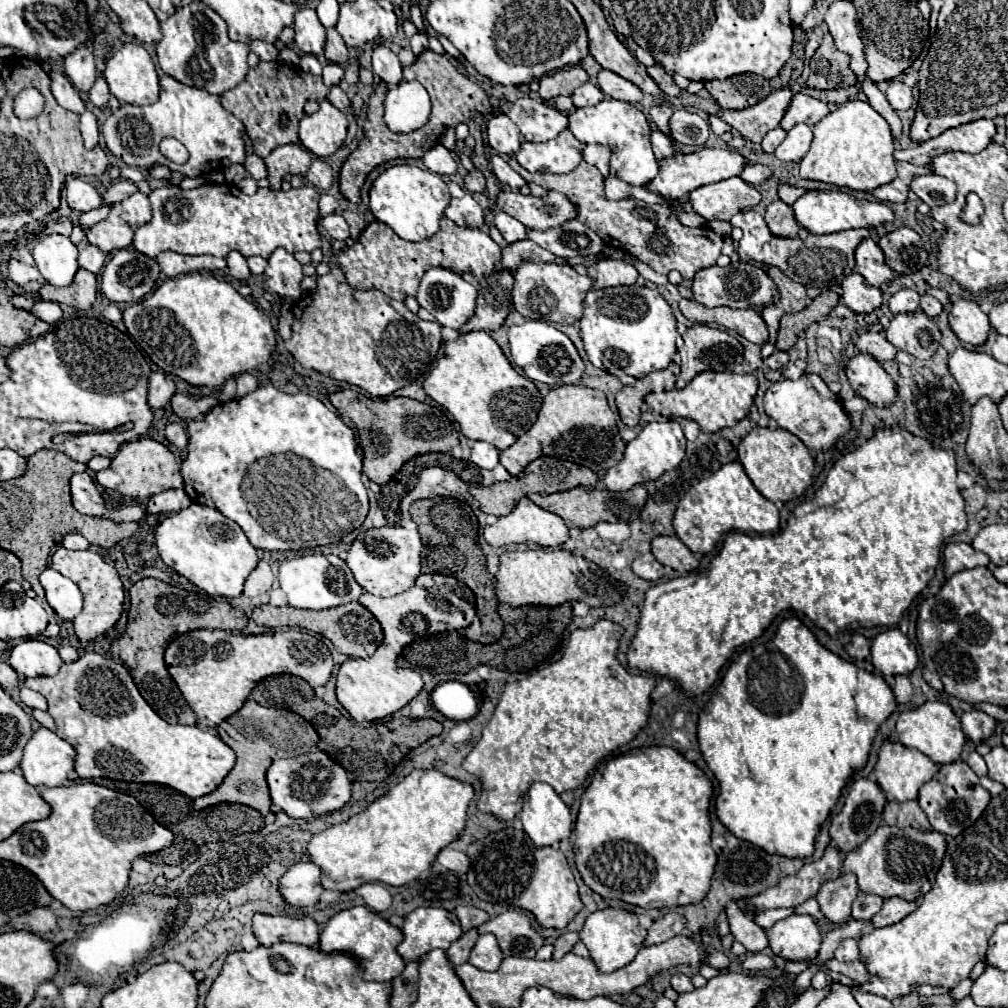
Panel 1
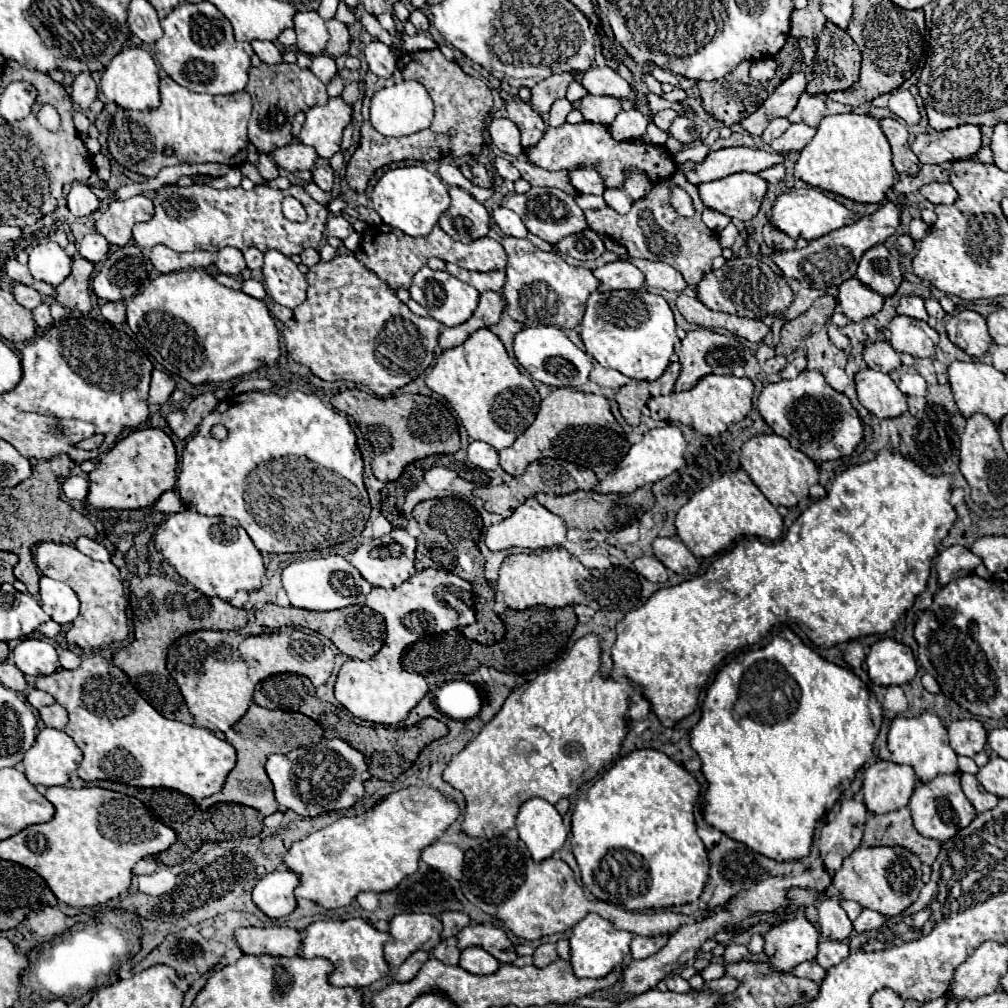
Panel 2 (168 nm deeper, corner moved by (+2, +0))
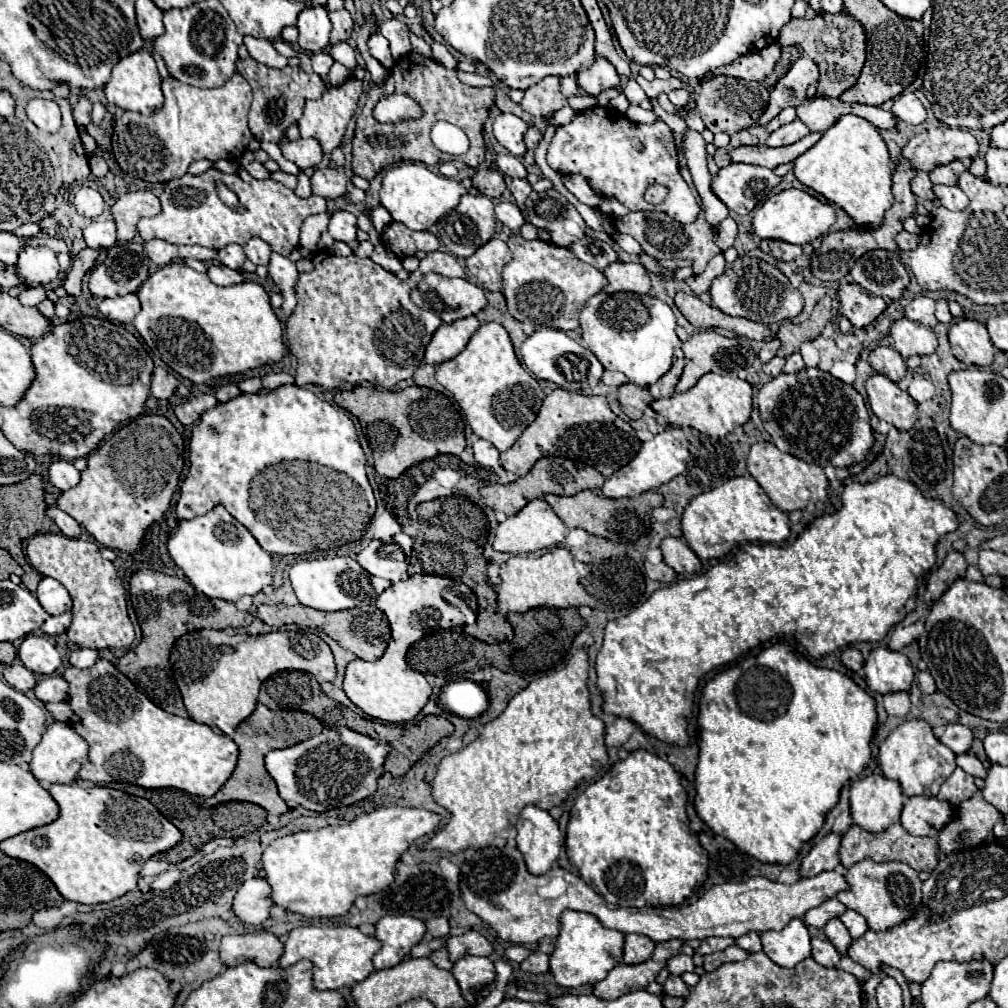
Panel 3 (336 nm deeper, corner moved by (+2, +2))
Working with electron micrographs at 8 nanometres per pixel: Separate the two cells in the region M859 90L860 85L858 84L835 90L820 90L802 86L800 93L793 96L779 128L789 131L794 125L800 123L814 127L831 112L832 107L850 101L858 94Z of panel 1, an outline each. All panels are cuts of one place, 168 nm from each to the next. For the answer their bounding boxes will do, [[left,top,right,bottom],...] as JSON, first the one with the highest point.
[[800,84,860,107],[779,92,832,131]]

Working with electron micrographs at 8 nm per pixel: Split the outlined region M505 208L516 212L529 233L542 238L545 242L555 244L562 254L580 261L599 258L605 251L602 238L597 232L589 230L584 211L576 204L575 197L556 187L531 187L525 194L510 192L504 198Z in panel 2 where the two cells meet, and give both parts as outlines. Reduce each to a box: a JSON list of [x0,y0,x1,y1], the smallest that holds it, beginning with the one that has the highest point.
[[504,187,589,244],[555,229,605,261]]

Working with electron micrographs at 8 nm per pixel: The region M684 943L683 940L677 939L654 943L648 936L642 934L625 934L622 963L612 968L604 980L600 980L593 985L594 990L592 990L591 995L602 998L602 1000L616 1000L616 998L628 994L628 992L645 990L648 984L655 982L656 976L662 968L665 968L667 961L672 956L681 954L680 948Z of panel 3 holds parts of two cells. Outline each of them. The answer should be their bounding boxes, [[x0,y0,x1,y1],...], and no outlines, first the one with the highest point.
[[622,934,655,964],[591,939,684,1000]]

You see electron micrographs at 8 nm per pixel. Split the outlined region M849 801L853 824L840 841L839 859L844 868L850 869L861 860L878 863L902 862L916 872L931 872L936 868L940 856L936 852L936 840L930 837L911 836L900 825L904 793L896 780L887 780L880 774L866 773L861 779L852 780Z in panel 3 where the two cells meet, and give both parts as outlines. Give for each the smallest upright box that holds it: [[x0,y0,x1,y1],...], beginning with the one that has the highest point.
[[849,771,906,834],[839,824,940,872]]

